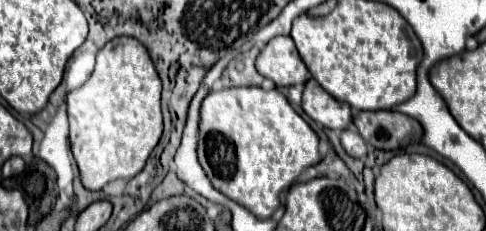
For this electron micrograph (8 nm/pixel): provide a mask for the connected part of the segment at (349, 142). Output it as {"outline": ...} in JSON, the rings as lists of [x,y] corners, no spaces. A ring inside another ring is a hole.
{"outline":[[[352,129],[342,131],[340,141],[342,141],[342,147],[346,149],[346,153],[348,153],[350,157],[356,157],[356,159],[366,159],[368,145],[364,143],[364,139],[360,139],[358,131],[352,131]]]}

